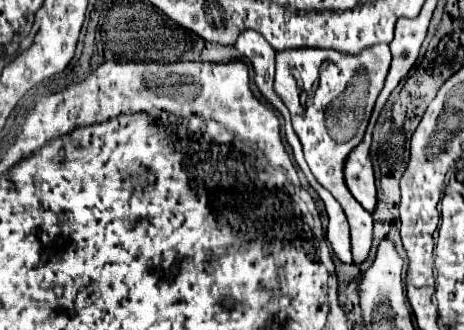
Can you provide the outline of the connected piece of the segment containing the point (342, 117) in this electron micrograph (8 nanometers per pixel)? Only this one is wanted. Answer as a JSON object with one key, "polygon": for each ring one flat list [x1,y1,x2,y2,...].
{"polygon":[[379,43,363,49,355,57,335,53,333,49,283,49,277,53,275,93,287,105,293,129,303,145,305,161,315,179,341,203,351,225,353,263,363,263,371,249,373,219,349,193,343,181,347,153,363,139,375,99,383,89,391,63,389,45]]}

